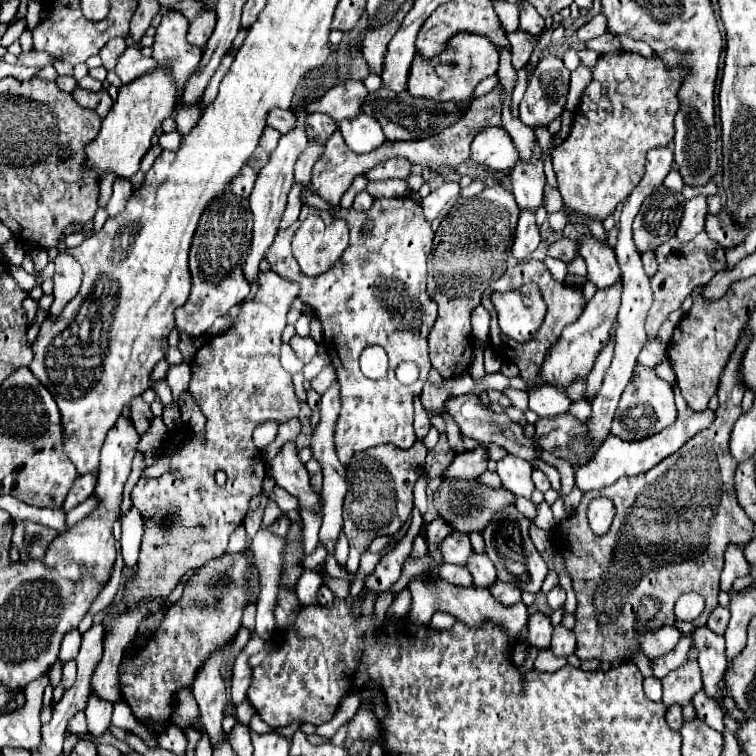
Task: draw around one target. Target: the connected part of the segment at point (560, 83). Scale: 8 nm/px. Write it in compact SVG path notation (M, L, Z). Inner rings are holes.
M548 56L540 60L520 102L520 120L526 126L548 126L564 112L568 84L570 72L560 58Z

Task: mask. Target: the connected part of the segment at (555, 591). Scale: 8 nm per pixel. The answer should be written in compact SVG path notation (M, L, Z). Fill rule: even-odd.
M556 586L556 588L552 588L552 590L548 592L548 606L550 606L550 610L562 608L564 602L566 602L566 592L564 592L560 586Z

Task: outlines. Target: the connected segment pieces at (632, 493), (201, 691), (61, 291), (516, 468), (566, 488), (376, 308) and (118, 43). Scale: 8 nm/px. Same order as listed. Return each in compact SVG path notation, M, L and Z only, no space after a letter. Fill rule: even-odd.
M744 328L720 376L720 406L708 430L698 432L682 450L664 458L652 470L630 478L624 476L612 486L586 492L576 512L554 528L554 548L566 558L566 572L572 578L578 600L572 632L580 660L598 658L602 662L614 662L620 656L628 658L638 648L636 632L640 626L660 628L672 624L684 636L696 626L704 626L714 606L718 606L718 584L726 546L734 544L744 548L754 538L754 522L736 498L734 472L738 462L728 448L734 422L742 414L740 404L746 384L740 376L740 362L750 338L750 330ZM598 496L610 498L616 506L616 518L604 536L594 536L586 520L588 502ZM686 592L696 592L706 602L702 614L692 622L674 616L674 604ZM648 596L660 602L660 610L652 620L638 620L638 606Z
M222 652L210 656L210 660L206 662L206 666L202 666L192 686L192 694L200 706L200 718L202 718L204 730L214 748L228 740L228 734L222 728L224 704L228 700L228 692L220 674L222 660L224 660Z
M58 252L58 256L54 258L54 266L56 266L56 274L54 274L54 304L52 304L50 312L48 312L48 316L50 318L60 318L64 306L80 290L82 268L66 252Z
M506 456L498 462L498 476L502 480L502 486L508 488L510 492L514 492L516 496L524 496L530 498L530 494L534 492L534 482L530 478L532 474L532 466L526 464L522 458L518 456Z
M544 450L541 452L541 456L543 461L557 468L561 477L562 484L562 489L559 493L559 497L565 498L575 486L575 468L570 463L556 458L554 455Z
M408 196L376 198L368 212L356 212L350 208L350 210L336 212L334 218L346 220L350 228L350 244L348 244L348 254L342 254L342 258L326 274L308 278L298 268L298 262L294 262L290 242L296 228L286 228L276 234L274 244L266 252L266 260L270 264L270 270L300 286L298 298L308 308L312 308L316 318L322 322L324 344L332 350L328 352L328 356L332 360L332 366L336 368L338 380L342 382L342 410L336 426L336 450L338 450L340 462L348 464L354 452L364 452L378 444L394 444L398 448L410 448L416 442L416 434L412 426L414 398L422 394L422 386L432 368L428 358L428 334L436 322L436 308L438 308L436 302L426 294L426 262L428 262L428 254L432 252L434 232L430 228L430 222L422 214L420 202ZM368 220L372 220L372 226L366 226ZM368 344L378 344L388 354L388 376L382 380L368 380L366 376L360 376L358 358ZM406 360L416 362L420 368L420 378L412 386L400 384L394 374L396 366Z
M114 38L110 40L102 50L100 50L100 58L104 62L106 70L114 70L118 56L126 50L126 40L124 38Z

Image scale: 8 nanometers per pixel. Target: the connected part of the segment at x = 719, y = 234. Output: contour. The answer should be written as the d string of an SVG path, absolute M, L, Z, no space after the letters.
M720 210L720 214L708 214L706 218L706 234L724 248L734 248L742 244L748 236L748 226L740 226L728 210Z

